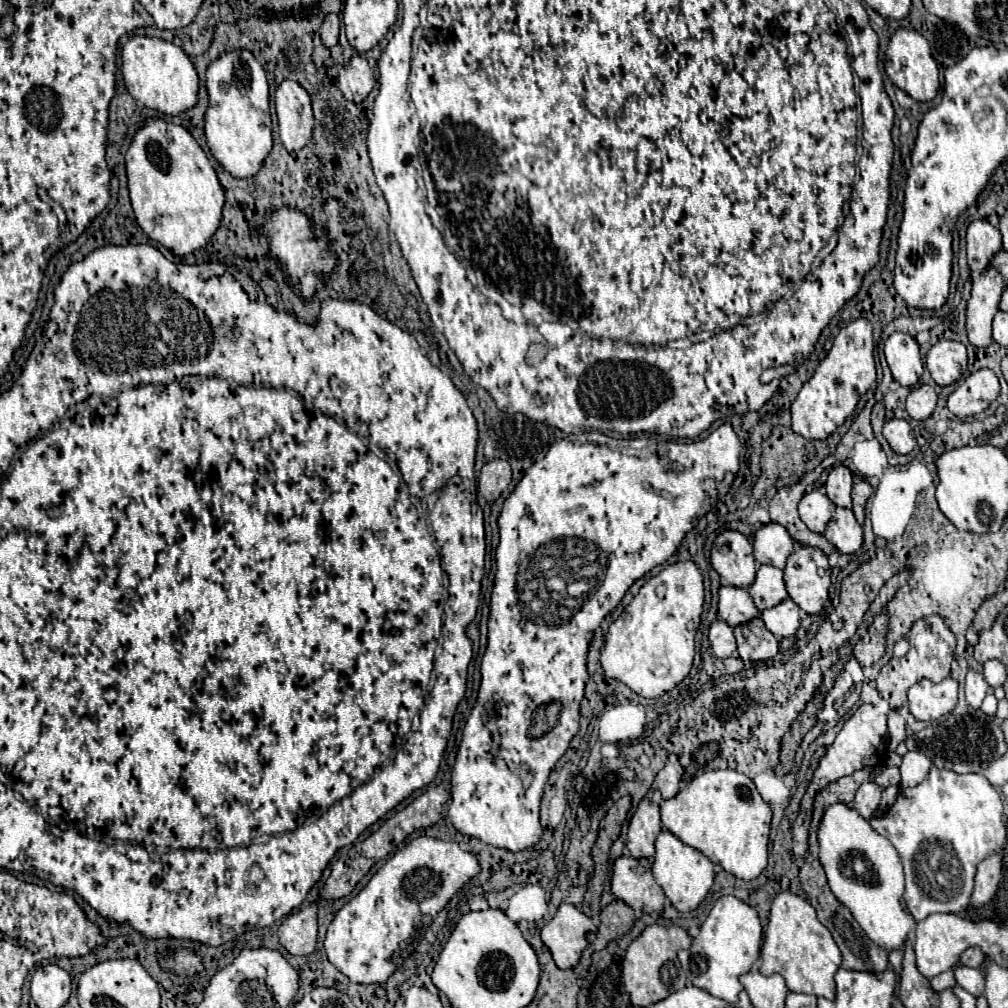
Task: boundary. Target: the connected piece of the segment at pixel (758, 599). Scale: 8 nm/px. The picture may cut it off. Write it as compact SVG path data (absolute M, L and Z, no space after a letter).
M760 565L754 583L748 587L748 593L752 595L758 609L770 609L788 599L788 591L784 587L784 575L782 569L776 569L772 565Z

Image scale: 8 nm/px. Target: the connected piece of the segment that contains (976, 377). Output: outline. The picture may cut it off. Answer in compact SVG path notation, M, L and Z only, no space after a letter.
M978 369L962 379L956 391L948 397L948 411L956 417L976 417L990 407L998 393L998 377L990 369Z

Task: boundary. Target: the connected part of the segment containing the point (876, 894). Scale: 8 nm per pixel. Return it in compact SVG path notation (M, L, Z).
M844 803L826 809L818 831L820 863L824 865L832 893L844 903L872 943L886 951L902 949L916 927L904 901L902 861L892 843L878 835L870 823Z

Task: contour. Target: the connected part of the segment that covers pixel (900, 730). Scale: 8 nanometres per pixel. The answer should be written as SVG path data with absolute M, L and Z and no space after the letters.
M890 711L888 715L888 751L894 753L898 743L902 743L906 737L906 723L898 711Z

